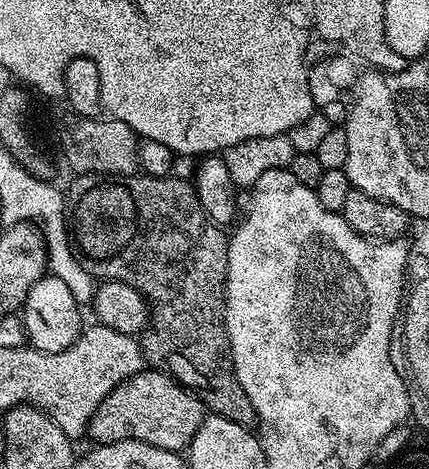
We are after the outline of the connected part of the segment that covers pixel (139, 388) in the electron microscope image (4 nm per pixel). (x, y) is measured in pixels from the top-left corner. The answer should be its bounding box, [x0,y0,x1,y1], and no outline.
[87,369,206,453]

